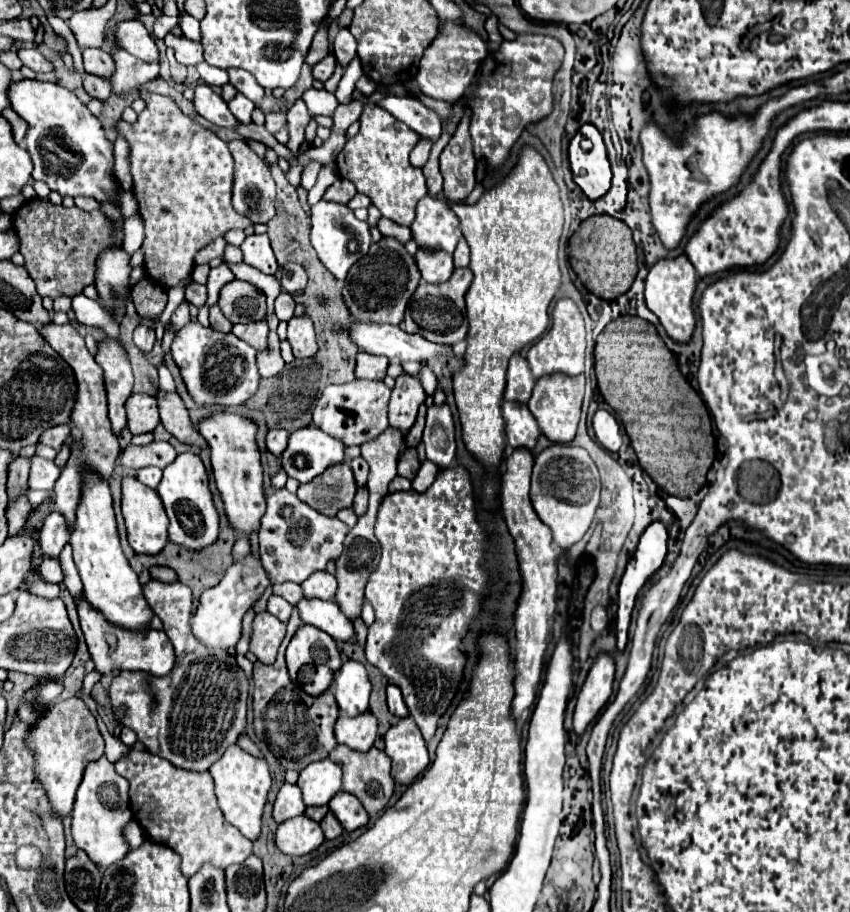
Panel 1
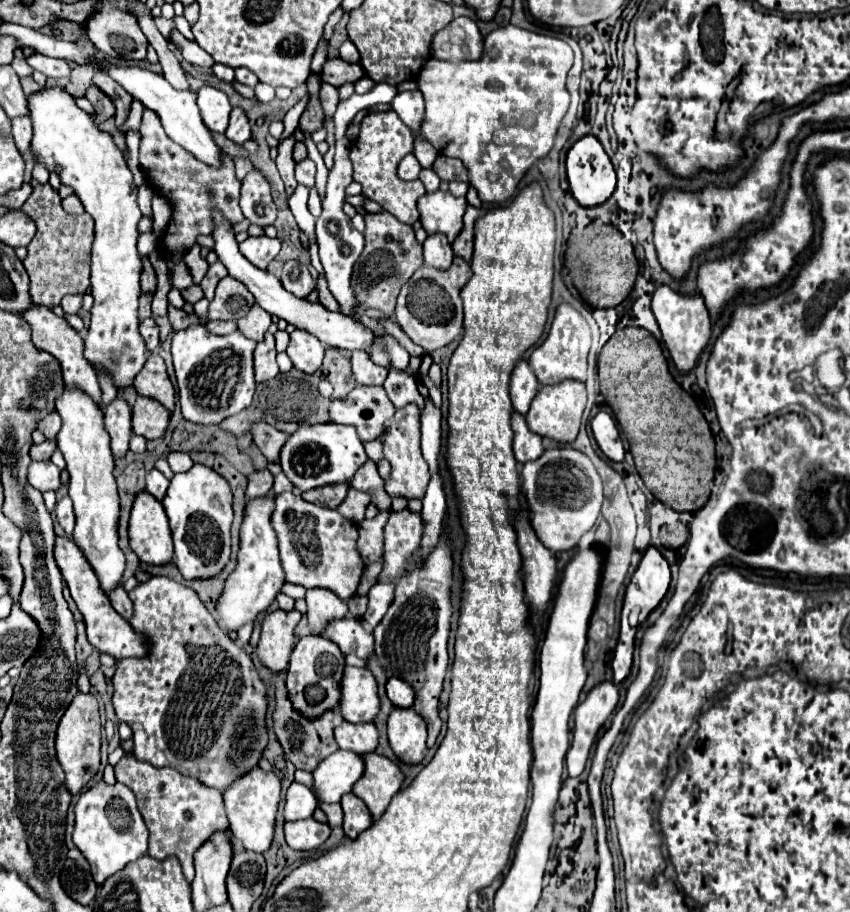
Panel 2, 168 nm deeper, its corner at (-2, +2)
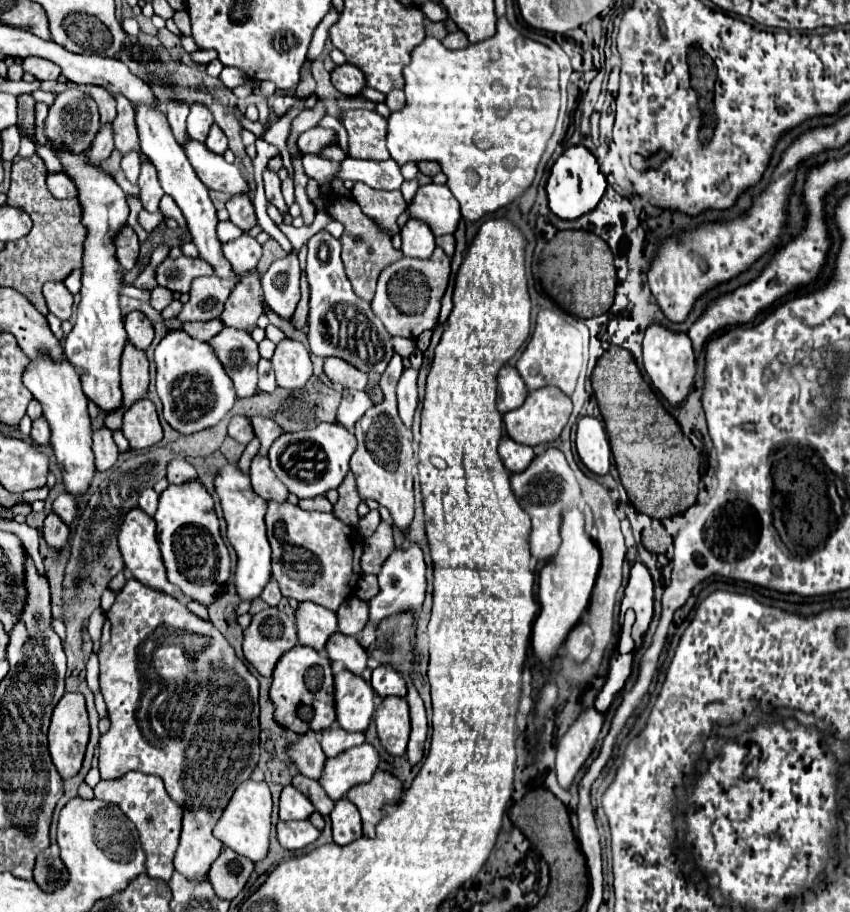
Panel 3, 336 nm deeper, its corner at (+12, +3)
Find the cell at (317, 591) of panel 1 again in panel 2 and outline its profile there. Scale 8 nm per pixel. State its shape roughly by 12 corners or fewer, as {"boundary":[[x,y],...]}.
{"boundary":[[324,588],[308,590],[308,622],[322,634],[348,616],[346,602]]}

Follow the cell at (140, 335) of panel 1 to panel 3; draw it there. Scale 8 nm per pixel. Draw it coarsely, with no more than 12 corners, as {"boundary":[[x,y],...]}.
{"boundary":[[140,311],[124,317],[128,341],[146,351],[154,327]]}

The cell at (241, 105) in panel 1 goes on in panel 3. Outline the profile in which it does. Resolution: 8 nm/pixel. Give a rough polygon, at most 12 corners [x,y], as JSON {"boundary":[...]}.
{"boundary":[[214,123],[206,147],[214,153],[224,153],[228,139]]}

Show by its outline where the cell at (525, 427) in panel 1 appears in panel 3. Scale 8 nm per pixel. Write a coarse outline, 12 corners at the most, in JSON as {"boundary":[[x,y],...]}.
{"boundary":[[502,435],[498,453],[512,473],[526,469],[534,459],[530,445]]}

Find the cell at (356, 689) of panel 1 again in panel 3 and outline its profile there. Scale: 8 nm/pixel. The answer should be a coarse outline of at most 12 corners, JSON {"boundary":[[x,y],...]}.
{"boundary":[[352,671],[334,675],[336,721],[366,731],[372,687]]}

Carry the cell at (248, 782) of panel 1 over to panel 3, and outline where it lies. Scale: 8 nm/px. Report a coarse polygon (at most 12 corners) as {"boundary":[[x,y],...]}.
{"boundary":[[244,781],[222,811],[214,837],[258,863],[270,841],[272,797]]}

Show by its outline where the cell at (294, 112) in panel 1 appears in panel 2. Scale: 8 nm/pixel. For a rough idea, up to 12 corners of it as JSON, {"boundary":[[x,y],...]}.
{"boundary":[[290,136],[278,146],[276,168],[284,180],[286,194],[292,196],[296,188]]}

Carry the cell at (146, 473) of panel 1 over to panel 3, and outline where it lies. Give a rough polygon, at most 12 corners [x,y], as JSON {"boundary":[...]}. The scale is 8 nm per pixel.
{"boundary":[[152,487],[140,495],[140,509],[152,517],[158,493]]}

